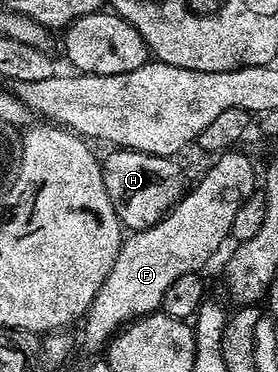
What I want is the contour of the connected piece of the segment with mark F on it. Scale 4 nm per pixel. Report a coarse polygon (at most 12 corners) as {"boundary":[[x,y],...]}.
{"boundary":[[221,152],[158,224],[123,238],[82,321],[103,350],[229,240],[258,189]]}

